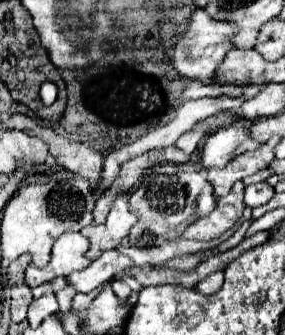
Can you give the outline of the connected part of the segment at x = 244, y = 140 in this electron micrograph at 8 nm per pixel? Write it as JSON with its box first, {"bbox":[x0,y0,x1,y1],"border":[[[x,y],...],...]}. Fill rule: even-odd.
{"bbox":[200,126,260,168],"border":[[[228,126],[220,128],[220,132],[214,132],[204,140],[200,164],[202,168],[224,168],[232,158],[240,156],[246,150],[258,148],[260,144],[248,136],[248,130],[244,126]]]}

